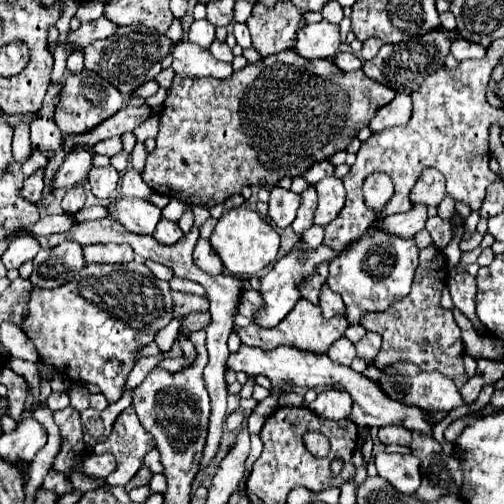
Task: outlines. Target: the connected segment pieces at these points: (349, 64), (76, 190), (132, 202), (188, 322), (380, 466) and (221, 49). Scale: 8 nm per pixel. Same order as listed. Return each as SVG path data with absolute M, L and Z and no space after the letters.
M342 51L336 55L336 65L342 69L342 71L356 71L362 67L362 61L352 53L352 51Z
M72 187L66 191L64 195L64 203L62 203L62 209L64 213L78 213L86 203L86 197L84 197L84 189L82 187Z
M118 197L108 205L108 215L120 221L128 231L152 235L162 219L162 209L136 197Z
M190 313L184 323L182 323L182 329L184 333L192 333L192 331L198 331L202 327L206 327L210 323L210 313Z
M378 453L374 457L378 475L384 477L392 487L396 487L404 495L414 495L420 487L420 461L414 455L402 453Z
M214 41L212 45L210 45L210 49L208 49L218 61L226 61L226 63L232 63L232 59L234 59L234 55L232 55L232 49L224 43L224 41Z

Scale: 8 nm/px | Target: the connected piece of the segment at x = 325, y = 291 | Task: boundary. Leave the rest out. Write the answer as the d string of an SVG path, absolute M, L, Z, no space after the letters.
M324 285L320 293L320 309L326 319L332 319L334 315L346 315L344 301L340 301L340 295L334 293L328 285Z

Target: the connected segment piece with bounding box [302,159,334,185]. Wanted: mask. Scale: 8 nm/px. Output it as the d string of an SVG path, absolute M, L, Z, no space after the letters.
M324 159L324 161L314 163L302 177L304 177L308 183L316 185L316 181L320 181L320 179L324 179L324 177L330 177L330 175L334 175L334 165L332 165L328 159Z

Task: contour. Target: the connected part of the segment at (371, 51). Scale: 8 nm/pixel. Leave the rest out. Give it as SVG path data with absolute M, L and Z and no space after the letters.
M372 37L372 39L364 41L362 57L364 57L366 61L368 61L368 59L372 59L372 57L376 57L376 55L378 55L378 51L380 51L380 47L382 47L382 41L380 41L380 39L376 39L376 37Z

